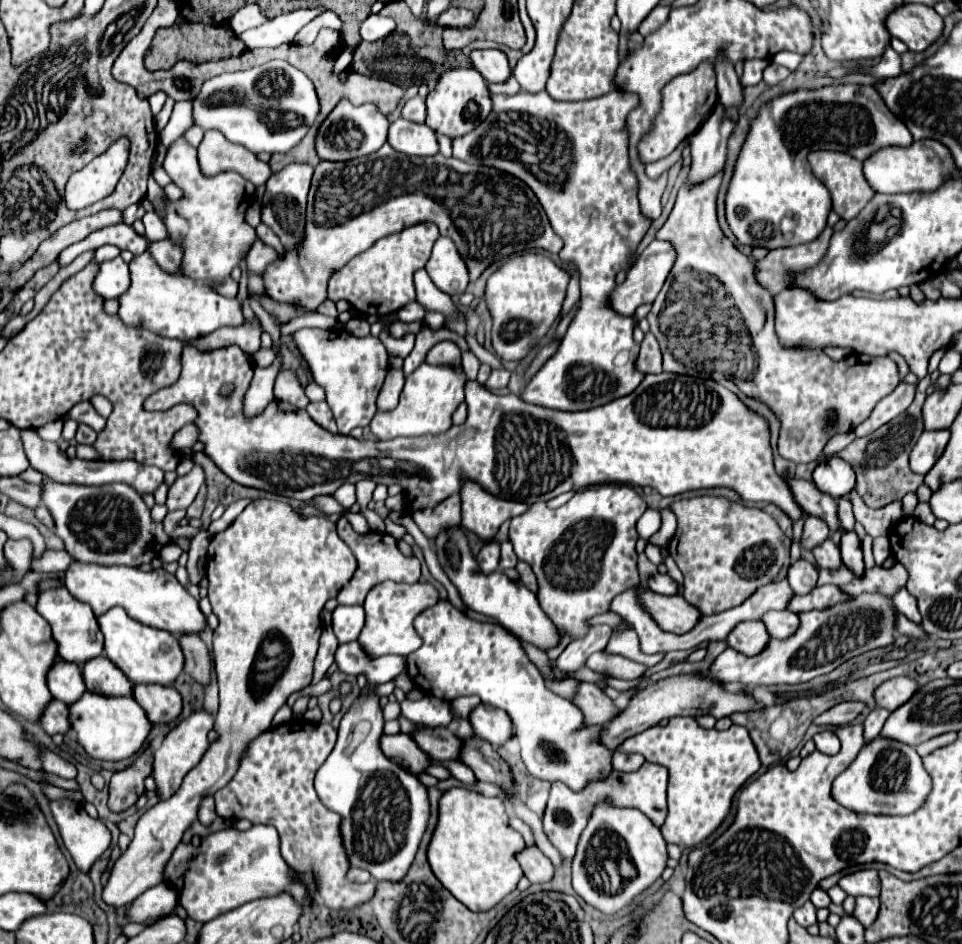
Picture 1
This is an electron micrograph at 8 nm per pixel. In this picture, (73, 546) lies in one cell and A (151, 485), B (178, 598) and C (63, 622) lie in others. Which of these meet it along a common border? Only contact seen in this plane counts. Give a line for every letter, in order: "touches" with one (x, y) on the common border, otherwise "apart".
A: touches (96, 485)
B: touches (107, 564)
C: apart

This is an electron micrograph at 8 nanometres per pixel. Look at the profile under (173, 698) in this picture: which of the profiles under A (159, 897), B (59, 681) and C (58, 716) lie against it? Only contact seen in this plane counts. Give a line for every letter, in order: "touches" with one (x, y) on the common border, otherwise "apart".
A: apart
B: apart
C: apart

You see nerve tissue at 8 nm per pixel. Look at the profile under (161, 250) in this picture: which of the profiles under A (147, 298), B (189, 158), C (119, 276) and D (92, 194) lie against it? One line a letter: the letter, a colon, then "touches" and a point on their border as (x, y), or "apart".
A: touches (159, 265)
B: touches (180, 252)
C: apart
D: apart

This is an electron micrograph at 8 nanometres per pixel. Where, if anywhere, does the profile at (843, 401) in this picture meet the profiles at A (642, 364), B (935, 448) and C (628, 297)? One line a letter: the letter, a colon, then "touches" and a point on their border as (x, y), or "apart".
A: touches (659, 348)
B: apart
C: touches (671, 268)

